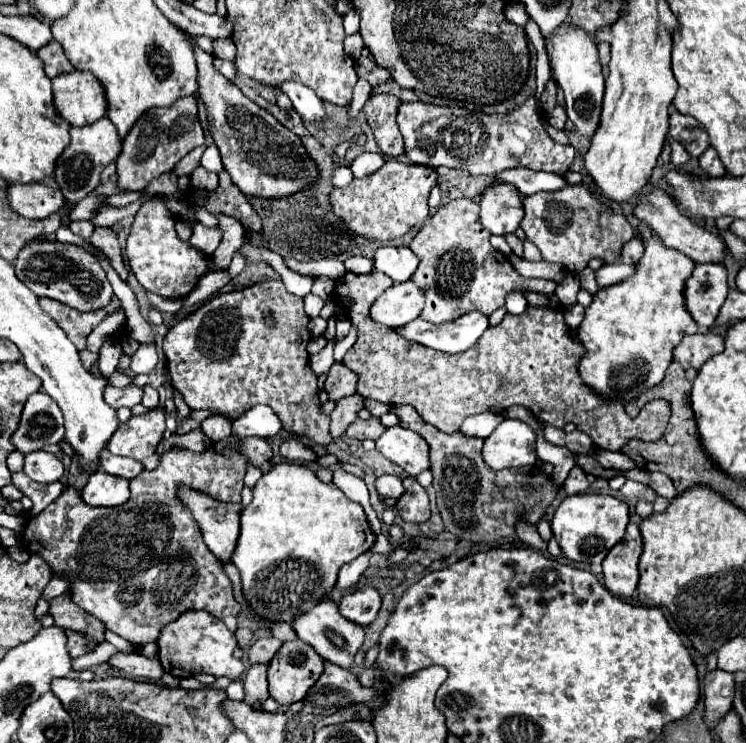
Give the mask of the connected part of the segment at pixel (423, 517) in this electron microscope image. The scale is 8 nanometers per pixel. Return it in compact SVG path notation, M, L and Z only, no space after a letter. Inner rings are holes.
M407 477L403 479L405 485L405 497L401 497L401 501L397 501L397 511L401 515L403 521L411 521L411 523L423 523L429 519L429 497L427 491L417 483L415 477Z

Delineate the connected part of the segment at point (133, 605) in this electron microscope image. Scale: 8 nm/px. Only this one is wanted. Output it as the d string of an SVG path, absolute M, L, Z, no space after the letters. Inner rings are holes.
M263 437L241 439L239 449L233 449L223 443L213 443L213 451L207 449L201 453L189 451L181 445L171 445L169 451L159 455L159 465L155 471L143 471L135 479L131 479L131 499L123 507L89 507L85 505L85 501L81 501L81 495L73 487L65 487L63 493L45 511L27 521L21 543L31 553L39 553L51 565L53 571L67 571L71 579L73 601L77 601L77 605L81 605L87 613L93 613L97 619L101 619L107 629L115 631L119 637L127 639L137 647L145 643L155 643L161 629L169 621L175 621L175 617L191 609L209 611L211 615L221 619L231 631L235 631L237 615L241 609L233 599L231 581L225 575L223 563L205 545L199 523L195 521L191 511L185 509L185 505L179 501L177 491L181 485L185 485L221 503L239 503L247 465L251 463L257 469L263 469L271 457L271 443Z

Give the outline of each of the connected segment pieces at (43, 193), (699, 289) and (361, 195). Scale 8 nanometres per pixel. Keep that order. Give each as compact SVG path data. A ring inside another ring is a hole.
M29 183L9 187L9 205L15 213L27 219L45 219L57 213L65 205L65 197L59 189Z
M719 263L695 265L685 287L687 309L705 331L717 319L717 313L727 297L727 269Z
M389 159L373 175L367 175L363 179L353 179L343 189L335 187L331 193L331 207L333 213L341 217L353 231L369 239L389 241L403 237L413 225L427 219L429 215L427 199L433 185L437 185L437 175L433 169Z

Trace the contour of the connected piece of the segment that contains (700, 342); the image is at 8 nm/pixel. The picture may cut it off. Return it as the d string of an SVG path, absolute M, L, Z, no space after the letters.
M711 331L685 335L681 343L673 349L673 359L679 361L685 369L689 367L699 369L707 359L721 353L721 349L723 349L723 337Z

